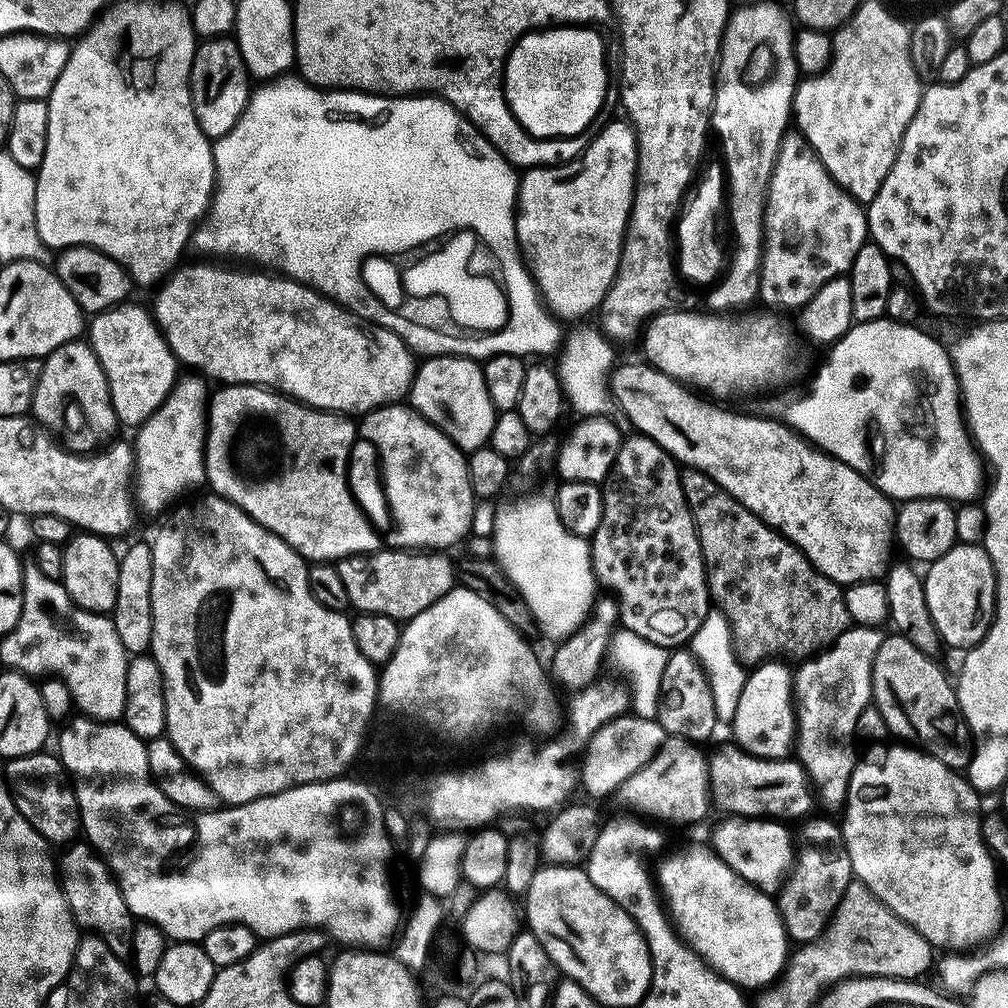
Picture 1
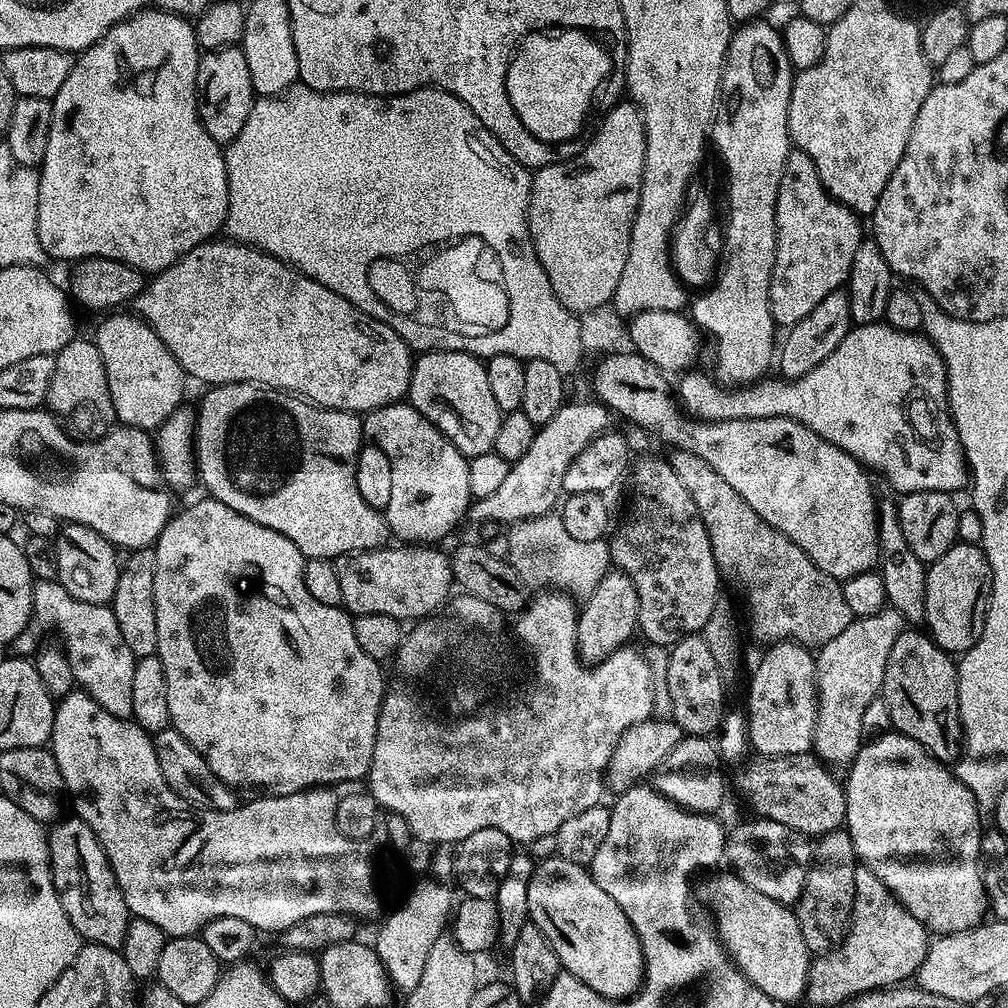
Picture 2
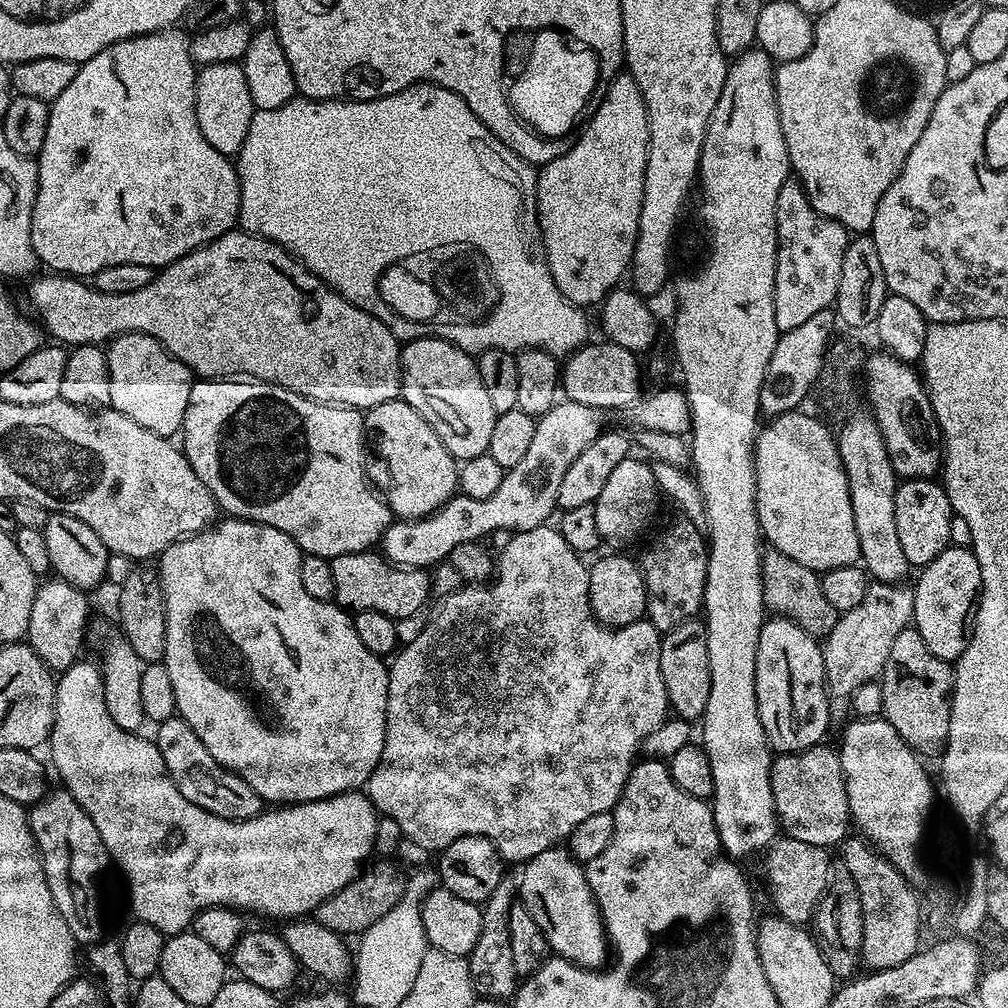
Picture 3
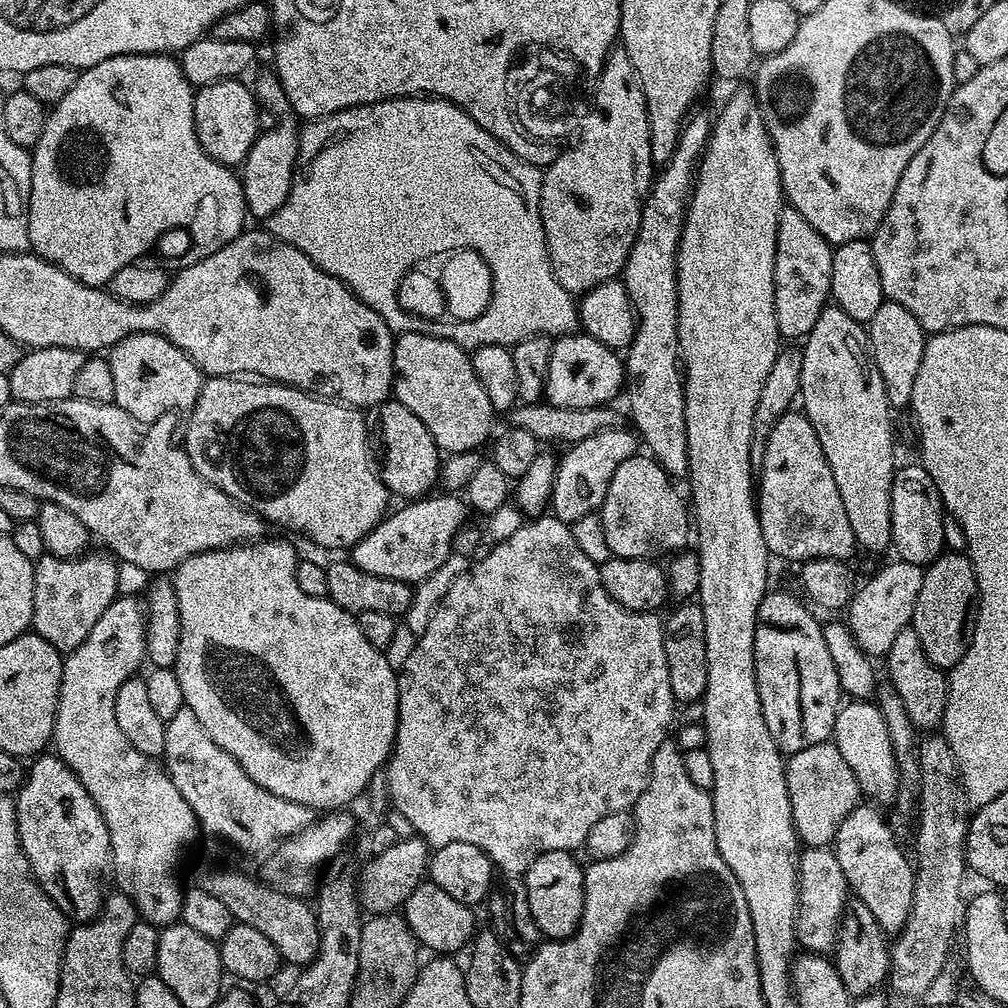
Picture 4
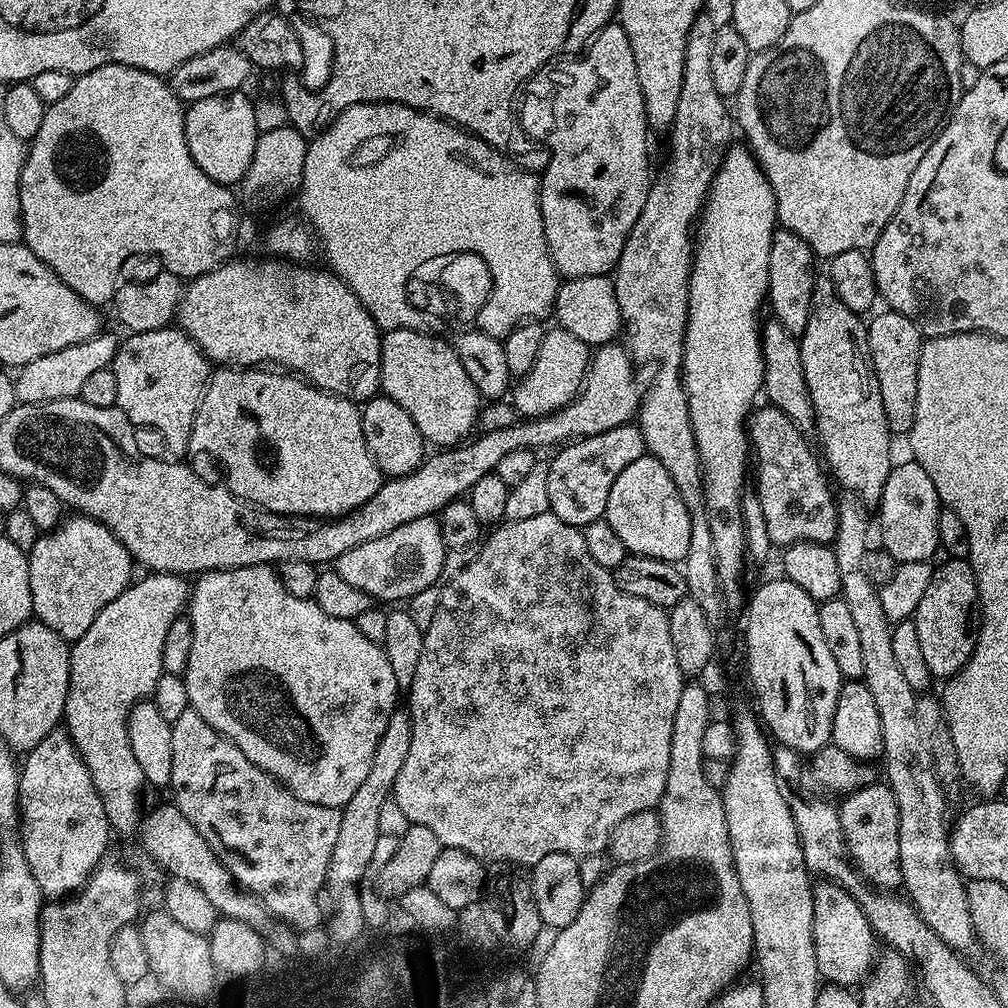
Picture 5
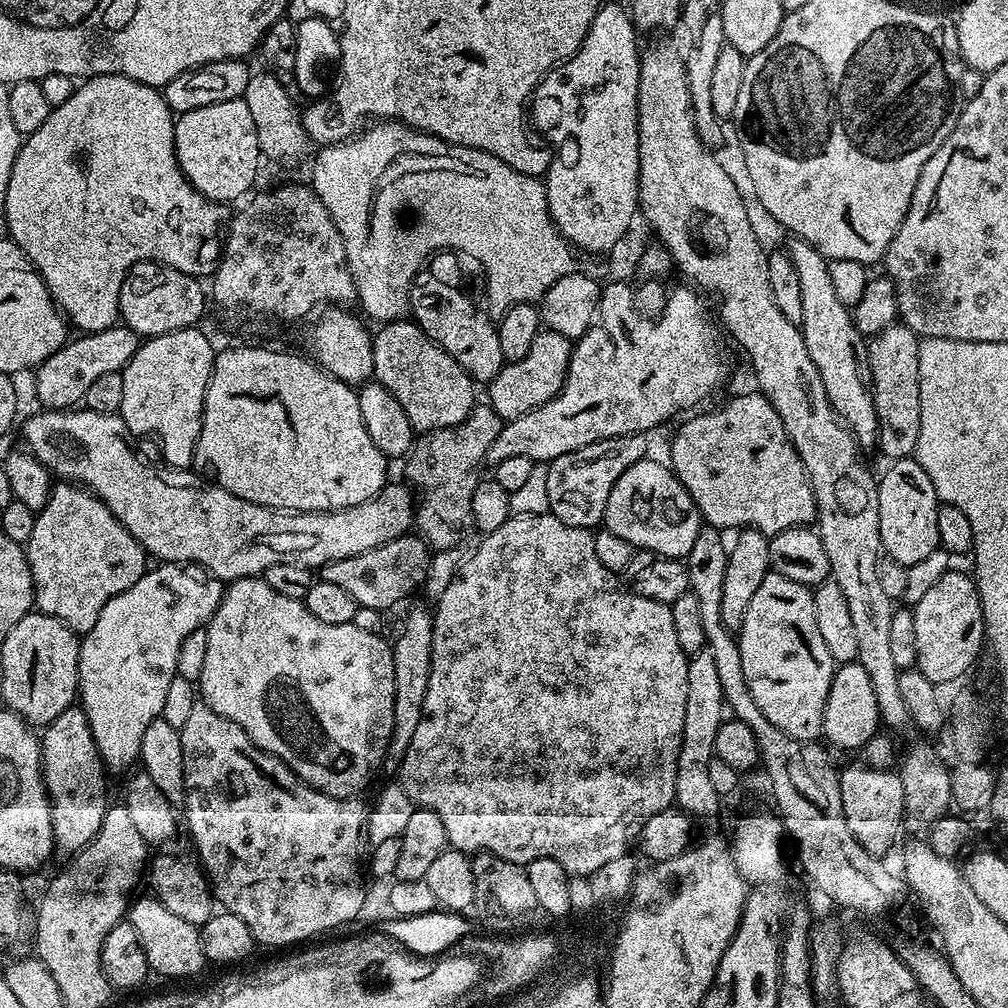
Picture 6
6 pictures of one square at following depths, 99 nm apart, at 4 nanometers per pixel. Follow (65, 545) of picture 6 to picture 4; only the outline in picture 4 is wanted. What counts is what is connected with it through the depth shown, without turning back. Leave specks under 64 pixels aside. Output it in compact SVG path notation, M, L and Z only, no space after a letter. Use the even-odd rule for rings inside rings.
M89 550L83 556L44 554L40 561L35 561L31 627L61 654L73 652L82 646L82 642L86 642L86 634L94 630L94 622L106 614L106 606L110 606L121 591L121 565L115 556L104 550L99 551Z

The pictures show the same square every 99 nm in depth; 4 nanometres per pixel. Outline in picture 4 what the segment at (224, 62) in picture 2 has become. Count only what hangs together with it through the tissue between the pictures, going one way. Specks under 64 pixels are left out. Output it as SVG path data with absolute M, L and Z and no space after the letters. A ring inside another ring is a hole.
M240 78L219 80L196 88L194 92L196 137L206 150L206 154L210 154L210 158L214 158L219 164L242 165L261 127L261 113L258 111L255 91L249 85L247 88L244 82Z

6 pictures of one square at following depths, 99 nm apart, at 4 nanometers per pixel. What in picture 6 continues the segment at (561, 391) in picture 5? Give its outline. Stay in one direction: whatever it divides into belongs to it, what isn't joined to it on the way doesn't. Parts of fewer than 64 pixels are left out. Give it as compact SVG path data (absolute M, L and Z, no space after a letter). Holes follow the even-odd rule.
M540 331L526 353L526 358L505 363L500 373L493 380L487 381L487 403L491 404L501 420L507 422L514 418L522 418L522 414L530 414L530 410L550 402L562 390L573 347L573 341L567 340L562 334Z

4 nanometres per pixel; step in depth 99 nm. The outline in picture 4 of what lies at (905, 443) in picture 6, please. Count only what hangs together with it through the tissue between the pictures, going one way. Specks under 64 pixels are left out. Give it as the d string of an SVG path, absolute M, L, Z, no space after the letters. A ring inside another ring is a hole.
M885 299L882 306L874 313L874 318L866 321L868 329L868 345L872 348L872 357L878 366L878 374L882 374L882 382L886 386L886 398L893 409L907 409L914 394L914 378L918 378L918 366L922 366L922 350L926 333L924 328L906 310L906 306Z

